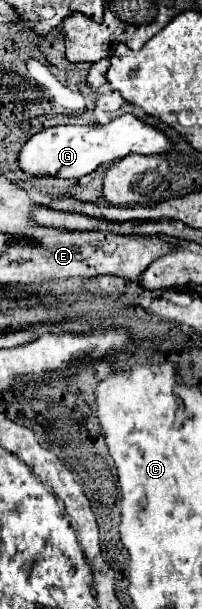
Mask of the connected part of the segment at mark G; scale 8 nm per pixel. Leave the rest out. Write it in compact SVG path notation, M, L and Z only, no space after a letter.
M122 114L106 126L54 126L34 134L18 154L18 168L36 178L56 176L72 180L94 172L100 164L110 164L128 154L162 154L168 148L170 142L162 132L140 122L132 114Z

